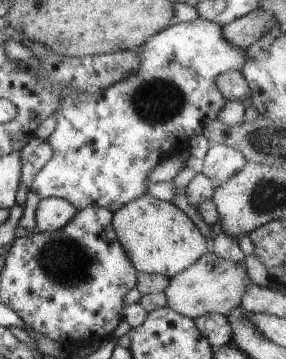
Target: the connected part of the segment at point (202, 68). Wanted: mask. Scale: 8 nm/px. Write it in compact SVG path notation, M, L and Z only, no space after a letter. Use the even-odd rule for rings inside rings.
M200 17L192 22L171 25L150 37L137 50L137 69L100 94L61 87L61 107L53 114L56 130L47 139L53 153L35 175L31 186L40 198L64 199L76 210L98 205L114 213L147 194L150 184L145 180L156 165L165 156L190 149L192 137L203 135L205 127L217 119L225 105L225 99L217 89L217 76L228 71L240 72L245 63L245 50L228 42L216 23Z

